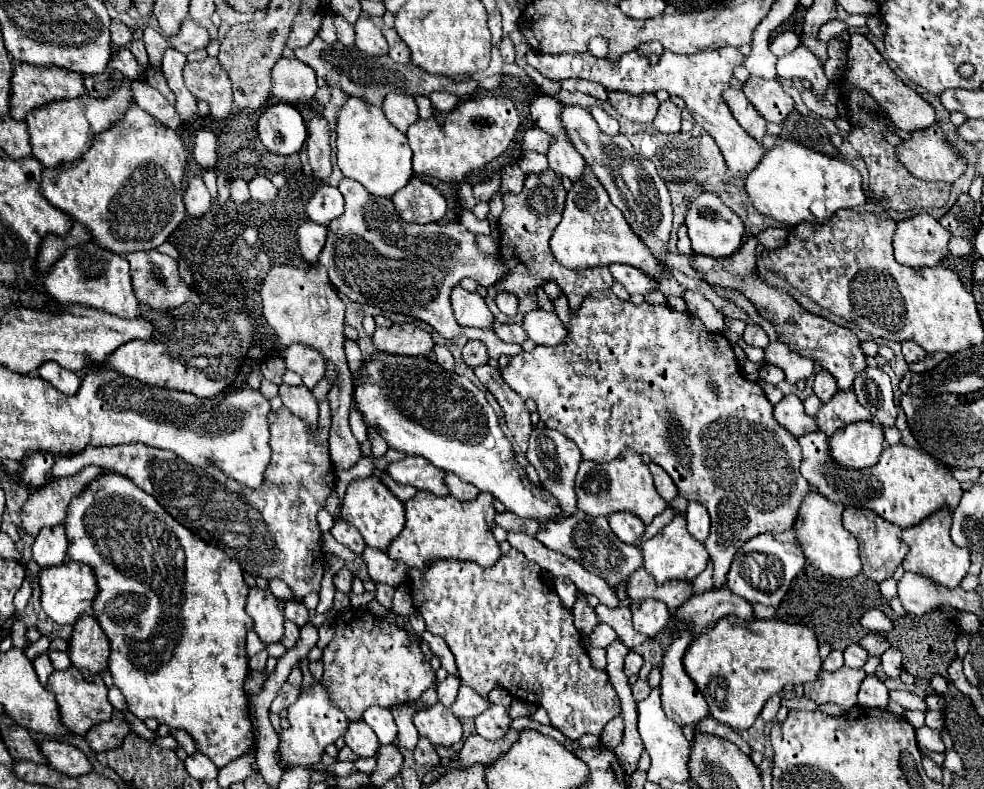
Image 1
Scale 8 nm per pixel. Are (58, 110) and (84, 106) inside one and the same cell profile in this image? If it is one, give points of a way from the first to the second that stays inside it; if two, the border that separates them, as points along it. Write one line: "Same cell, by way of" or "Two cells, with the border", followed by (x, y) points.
Same cell, by way of (70, 106)

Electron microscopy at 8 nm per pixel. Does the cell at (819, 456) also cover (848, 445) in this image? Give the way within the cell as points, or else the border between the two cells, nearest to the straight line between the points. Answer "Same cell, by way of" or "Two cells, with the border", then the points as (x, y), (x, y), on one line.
Two cells, with the border (828, 437), (828, 448), (832, 460), (835, 460), (839, 467), (852, 470), (874, 467), (874, 464), (878, 463), (886, 444)

